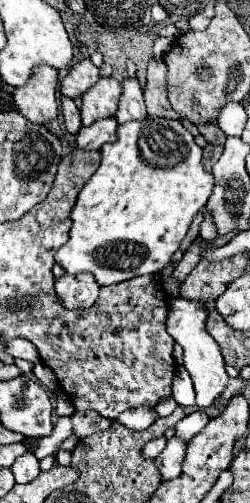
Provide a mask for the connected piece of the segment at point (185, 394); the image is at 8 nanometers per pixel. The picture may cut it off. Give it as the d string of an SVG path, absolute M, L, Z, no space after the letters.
M184 366L176 368L176 376L174 376L174 384L172 384L172 398L180 406L194 406L194 388L190 384L190 376Z

